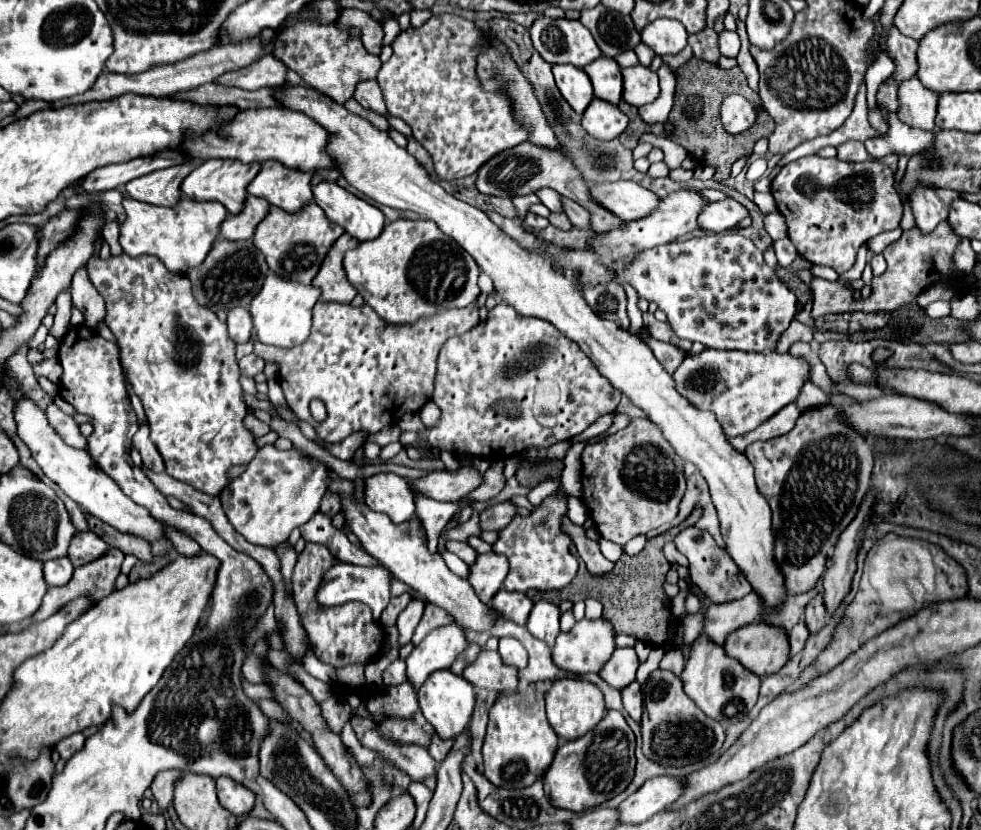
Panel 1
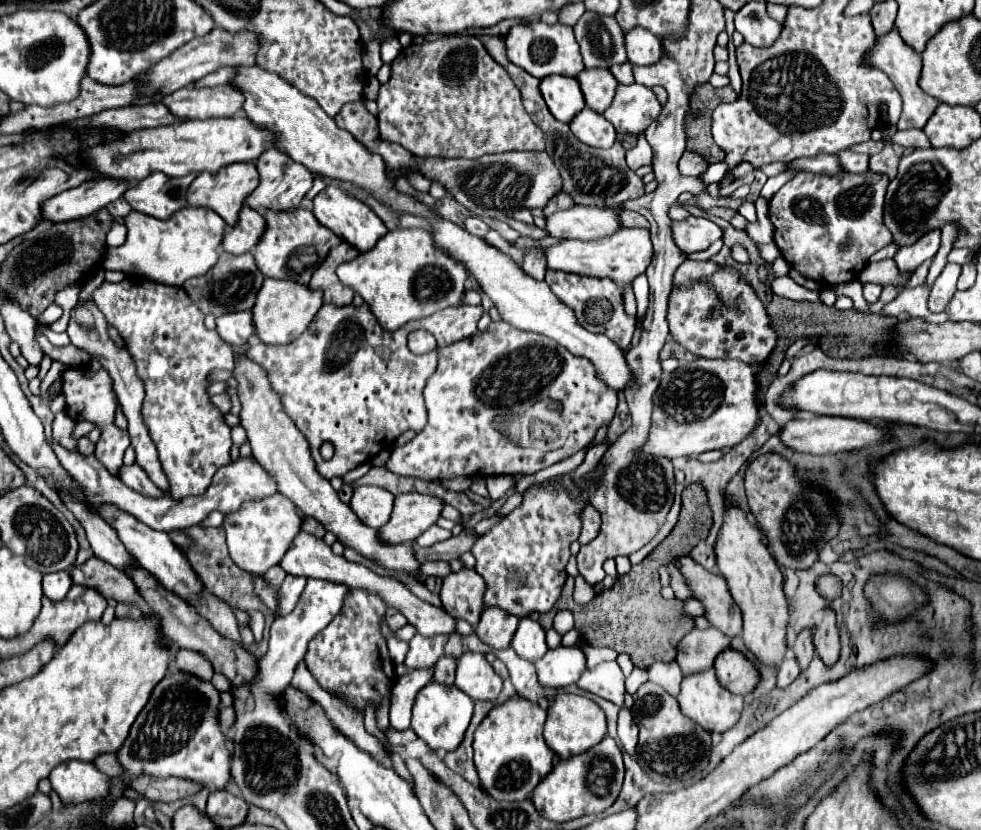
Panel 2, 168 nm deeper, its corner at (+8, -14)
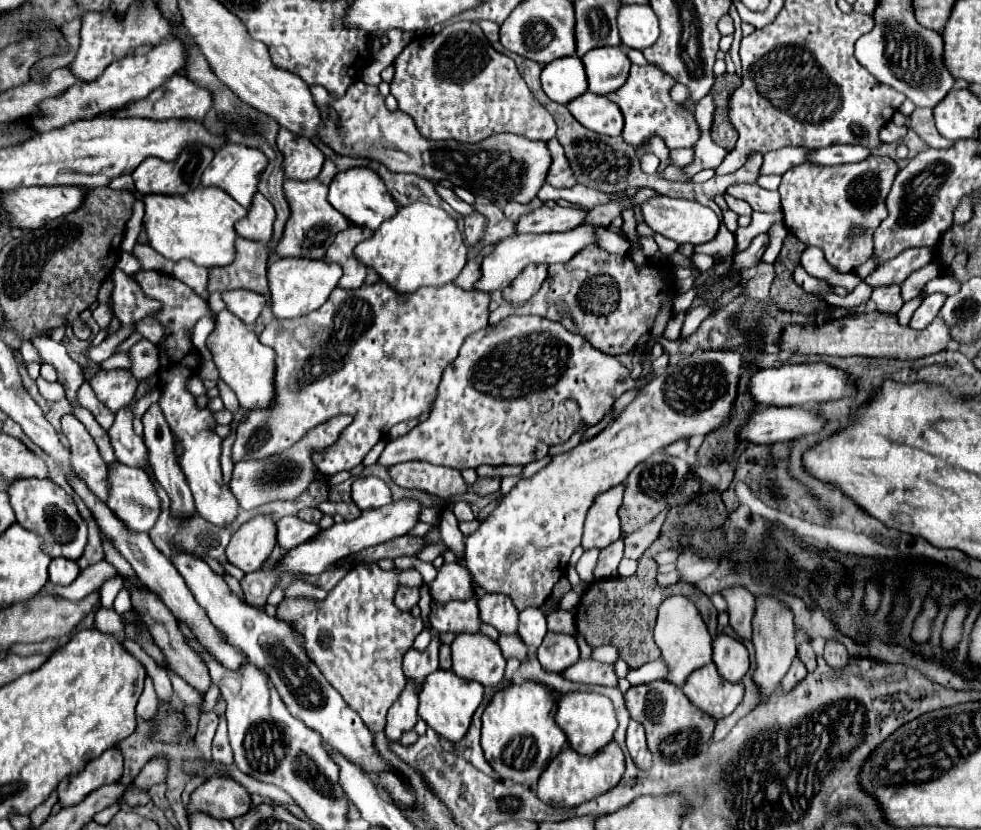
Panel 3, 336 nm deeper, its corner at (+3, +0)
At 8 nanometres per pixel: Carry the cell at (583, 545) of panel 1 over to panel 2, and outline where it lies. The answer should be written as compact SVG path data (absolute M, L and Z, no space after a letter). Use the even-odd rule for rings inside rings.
M582 575L576 577L576 587L574 587L574 601L576 603L588 603L596 595L596 587L590 585Z

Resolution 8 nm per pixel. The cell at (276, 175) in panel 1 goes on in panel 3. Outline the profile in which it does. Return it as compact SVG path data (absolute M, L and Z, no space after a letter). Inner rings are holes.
M279 129L277 145L285 155L283 169L289 179L299 181L311 181L321 173L325 155L321 149L315 147L315 143L307 137L299 137L295 133L289 133L287 129Z

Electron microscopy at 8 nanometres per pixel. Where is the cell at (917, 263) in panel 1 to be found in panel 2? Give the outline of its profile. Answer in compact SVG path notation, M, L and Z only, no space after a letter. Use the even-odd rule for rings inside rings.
M882 259L882 261L876 261L876 263L868 263L864 267L864 271L860 273L860 279L862 281L878 283L882 287L892 285L898 291L902 291L906 287L906 283L908 283L910 277L912 277L910 273L898 271L898 265L896 265L894 259Z

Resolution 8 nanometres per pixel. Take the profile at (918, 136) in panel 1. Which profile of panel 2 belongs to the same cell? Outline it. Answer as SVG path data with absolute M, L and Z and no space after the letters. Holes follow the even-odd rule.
M842 151L840 159L842 159L842 167L846 167L848 173L866 173L868 171L868 159L870 159L868 155Z

